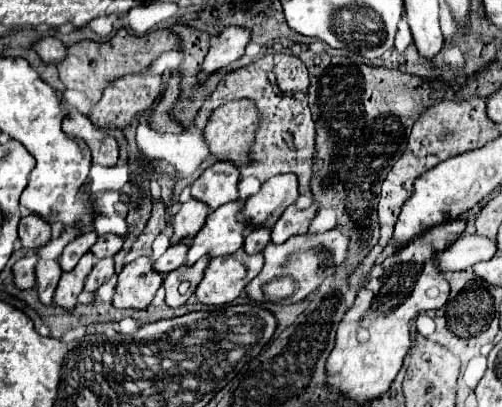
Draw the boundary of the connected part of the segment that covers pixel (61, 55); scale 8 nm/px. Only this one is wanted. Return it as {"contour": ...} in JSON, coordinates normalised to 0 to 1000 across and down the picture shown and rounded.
{"contour":[[[86,91],[74,106],[66,106],[66,120],[94,160],[122,155],[133,135],[133,115],[114,91]]]}

